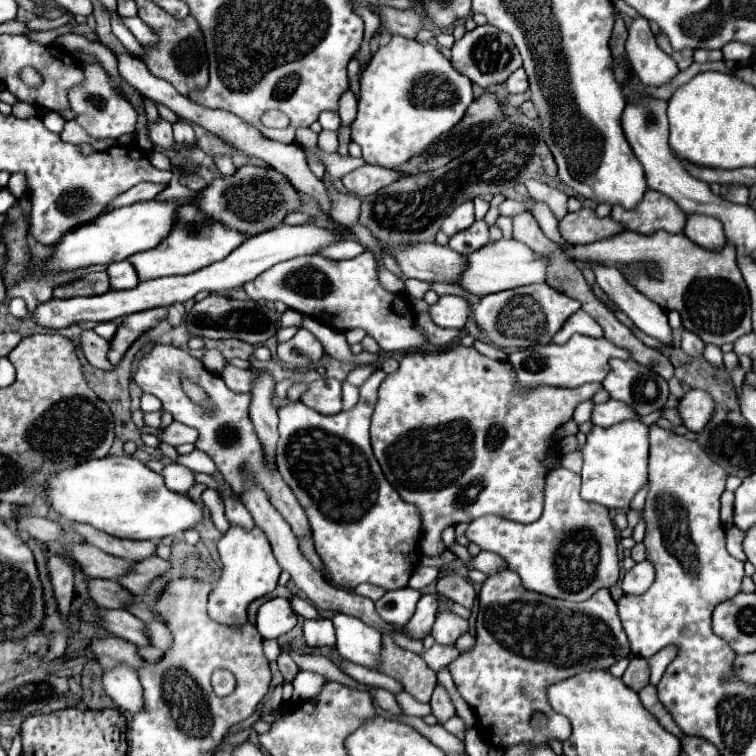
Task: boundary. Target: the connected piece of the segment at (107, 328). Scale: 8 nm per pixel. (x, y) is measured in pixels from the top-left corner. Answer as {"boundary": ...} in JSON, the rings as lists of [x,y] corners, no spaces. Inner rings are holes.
{"boundary":[[[113,321],[100,322],[94,327],[94,331],[96,331],[100,337],[104,337],[106,341],[112,339],[112,335],[115,335],[116,329],[117,325]]]}

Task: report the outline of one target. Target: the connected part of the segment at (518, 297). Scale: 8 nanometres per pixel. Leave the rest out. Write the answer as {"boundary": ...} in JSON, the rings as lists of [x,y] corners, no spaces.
{"boundary":[[[546,283],[524,285],[500,293],[490,293],[474,305],[474,319],[482,329],[486,341],[506,349],[528,349],[534,345],[548,345],[564,321],[580,309],[580,303]]]}

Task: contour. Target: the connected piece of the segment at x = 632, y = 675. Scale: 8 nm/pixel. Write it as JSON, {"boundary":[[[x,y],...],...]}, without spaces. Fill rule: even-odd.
{"boundary":[[[634,657],[626,669],[626,673],[622,675],[624,685],[628,685],[634,691],[640,691],[648,685],[648,677],[650,677],[650,669],[648,669],[648,661],[642,657]]]}

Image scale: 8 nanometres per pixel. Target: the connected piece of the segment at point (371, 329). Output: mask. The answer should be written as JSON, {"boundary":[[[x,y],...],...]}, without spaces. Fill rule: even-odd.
{"boundary":[[[370,251],[348,261],[334,261],[320,255],[294,257],[270,267],[254,281],[248,281],[244,291],[250,299],[264,299],[272,303],[280,301],[288,309],[316,317],[318,321],[340,331],[360,327],[376,339],[382,351],[388,353],[406,353],[422,347],[426,341],[404,297],[392,295],[380,285],[376,261]]]}

